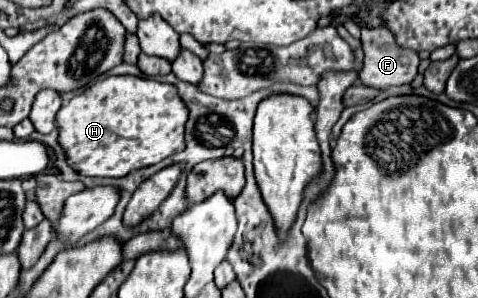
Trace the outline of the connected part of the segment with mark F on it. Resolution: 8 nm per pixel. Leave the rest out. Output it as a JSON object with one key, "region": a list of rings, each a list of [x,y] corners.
{"region":[[[361,26],[360,40],[362,50],[364,50],[364,64],[362,64],[362,70],[358,72],[358,80],[364,86],[382,90],[382,88],[388,88],[388,86],[400,86],[400,84],[412,82],[416,78],[418,62],[420,62],[418,54],[414,50],[398,46],[394,34],[386,26],[378,26],[378,28],[372,28],[372,30]]]}

